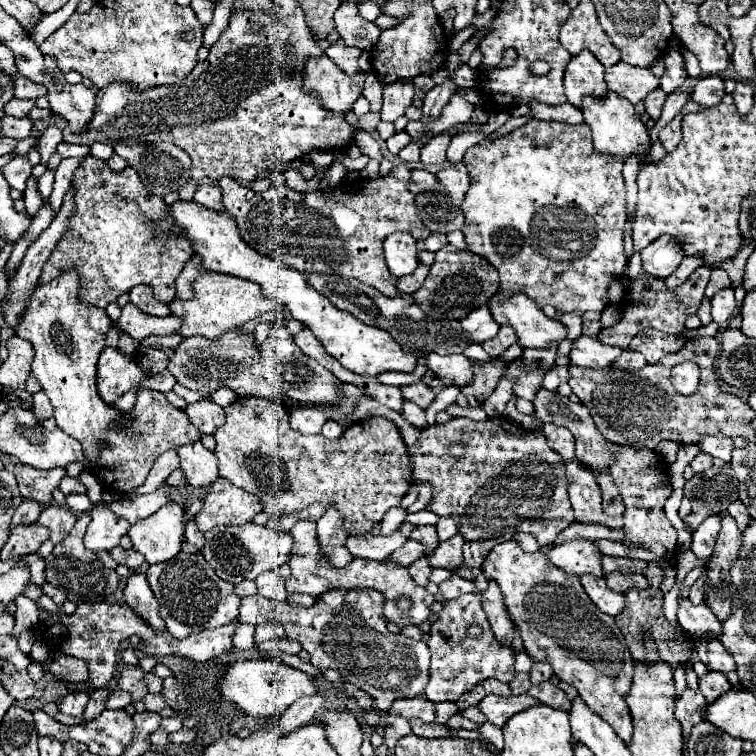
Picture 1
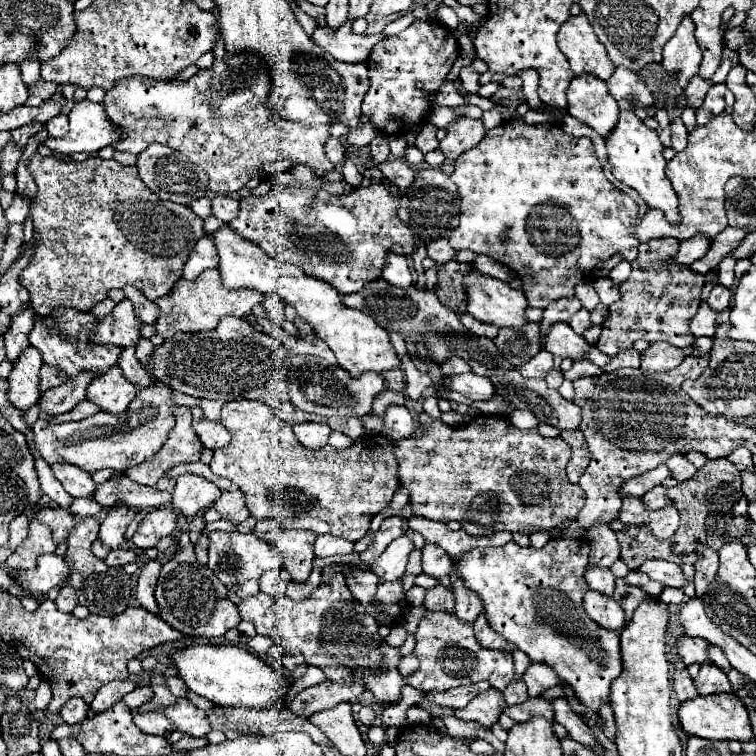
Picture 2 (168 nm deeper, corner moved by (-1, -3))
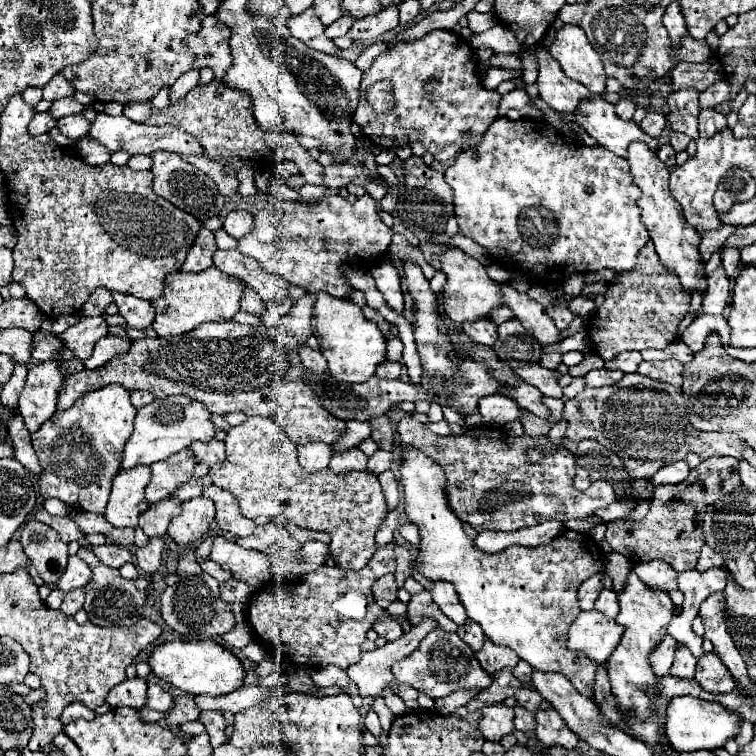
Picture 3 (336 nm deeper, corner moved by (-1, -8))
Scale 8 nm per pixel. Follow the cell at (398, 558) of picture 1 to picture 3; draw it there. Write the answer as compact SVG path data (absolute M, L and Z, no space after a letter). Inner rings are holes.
M393 574L383 576L381 580L377 580L377 582L373 584L373 596L375 596L375 602L377 602L381 608L387 608L393 600L397 600L397 586L395 586Z

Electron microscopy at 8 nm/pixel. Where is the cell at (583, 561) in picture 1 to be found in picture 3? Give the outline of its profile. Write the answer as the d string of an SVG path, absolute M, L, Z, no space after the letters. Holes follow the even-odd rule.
M601 590L599 598L595 602L595 610L599 610L601 614L605 614L609 620L615 620L615 616L619 614L617 594L613 590Z

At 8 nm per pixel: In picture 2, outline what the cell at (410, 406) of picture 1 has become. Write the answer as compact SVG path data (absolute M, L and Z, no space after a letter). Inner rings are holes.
M391 405L385 413L383 423L383 435L389 435L389 439L399 441L401 437L411 435L417 429L417 419L409 413L405 405Z

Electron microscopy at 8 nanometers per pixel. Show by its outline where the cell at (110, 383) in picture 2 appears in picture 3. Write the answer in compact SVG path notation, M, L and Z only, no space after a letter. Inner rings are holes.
M111 384L87 392L71 408L47 420L39 432L33 432L31 442L43 468L39 476L41 496L45 500L59 498L73 508L103 514L113 476L121 468L125 442L133 432L135 412L129 392L121 390L119 384Z

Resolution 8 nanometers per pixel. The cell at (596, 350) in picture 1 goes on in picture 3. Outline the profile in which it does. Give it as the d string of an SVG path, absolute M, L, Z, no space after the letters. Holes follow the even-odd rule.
M501 284L501 302L503 306L511 308L513 316L541 342L541 346L559 342L559 330L539 302L531 300L527 294L517 292L509 284Z

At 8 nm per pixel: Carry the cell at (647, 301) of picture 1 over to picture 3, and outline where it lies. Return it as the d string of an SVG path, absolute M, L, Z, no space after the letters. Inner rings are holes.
M647 242L639 250L637 264L631 270L619 272L609 282L603 296L605 302L597 308L587 326L589 348L603 360L613 360L617 352L665 348L667 344L675 342L677 326L689 312L691 302L691 296L681 288L677 278L661 268L653 242Z

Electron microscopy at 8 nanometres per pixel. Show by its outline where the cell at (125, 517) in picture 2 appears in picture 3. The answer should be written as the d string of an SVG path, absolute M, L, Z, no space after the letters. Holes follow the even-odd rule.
M141 464L139 468L121 470L113 480L113 490L105 508L105 518L117 528L137 528L137 518L149 502L145 498L145 486L149 484L151 468Z

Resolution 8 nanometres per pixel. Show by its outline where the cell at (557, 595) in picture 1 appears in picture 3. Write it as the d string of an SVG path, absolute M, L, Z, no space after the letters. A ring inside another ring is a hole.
M409 446L409 450L401 456L401 468L399 468L399 482L403 486L405 494L405 514L411 524L419 528L419 554L417 554L417 570L431 582L443 580L451 582L459 594L461 604L465 606L469 618L477 622L485 636L497 644L507 646L517 652L519 658L529 662L537 670L545 672L561 672L571 680L571 684L577 688L579 694L591 698L593 696L593 682L595 682L595 670L599 664L593 664L587 656L581 656L581 652L569 652L565 646L567 642L567 630L571 622L579 616L579 604L577 604L577 588L583 580L593 576L597 572L597 566L605 566L605 556L599 548L599 544L591 538L591 534L579 534L573 530L563 530L553 542L541 544L537 548L525 548L525 546L507 546L505 550L497 554L485 554L477 550L471 544L471 538L463 532L463 522L455 516L455 512L449 508L447 502L447 480L445 472L435 464L429 456Z

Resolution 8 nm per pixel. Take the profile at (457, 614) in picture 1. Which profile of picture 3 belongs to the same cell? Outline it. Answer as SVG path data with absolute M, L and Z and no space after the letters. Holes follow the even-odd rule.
M441 628L429 632L429 636L425 636L405 660L393 664L391 672L399 682L411 684L415 690L421 690L431 698L443 698L459 688L489 688L493 682L493 676L485 674L469 644L465 644L457 634Z

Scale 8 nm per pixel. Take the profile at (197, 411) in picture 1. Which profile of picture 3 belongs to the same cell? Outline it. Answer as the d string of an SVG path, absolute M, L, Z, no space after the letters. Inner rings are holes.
M211 440L209 444L191 444L189 450L193 452L199 464L213 466L225 458L225 444L219 440Z

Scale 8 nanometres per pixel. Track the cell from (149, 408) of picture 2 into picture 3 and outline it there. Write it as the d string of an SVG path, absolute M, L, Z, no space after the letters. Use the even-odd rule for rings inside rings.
M171 396L163 400L155 400L141 410L137 410L135 416L135 430L131 438L127 440L121 470L133 468L139 464L153 464L159 460L165 460L167 456L191 446L193 442L211 442L215 438L215 424L211 420L211 412L197 400L191 400L187 396Z

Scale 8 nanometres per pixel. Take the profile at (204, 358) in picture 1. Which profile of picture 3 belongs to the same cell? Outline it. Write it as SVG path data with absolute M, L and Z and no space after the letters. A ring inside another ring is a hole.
M313 294L299 298L289 310L299 314L283 316L275 328L263 324L253 328L237 322L209 322L181 336L133 340L129 352L115 356L109 364L69 374L57 406L59 410L67 410L79 396L91 390L121 384L127 392L147 390L155 398L185 394L203 402L213 414L243 412L247 416L271 418L295 446L309 442L333 444L343 434L345 420L329 414L317 394L305 384L305 366L297 354L299 344L305 344L307 336L311 336L311 322L297 320L311 320L313 302Z

